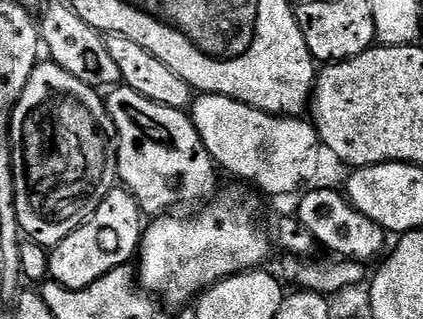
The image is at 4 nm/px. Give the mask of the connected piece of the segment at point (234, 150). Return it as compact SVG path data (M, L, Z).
M198 93L193 99L191 117L214 163L224 173L226 170L234 174L237 177L234 179L256 188L262 195L296 195L312 183L309 181L321 166L323 147L312 121L297 116L268 114L234 98L203 93Z

